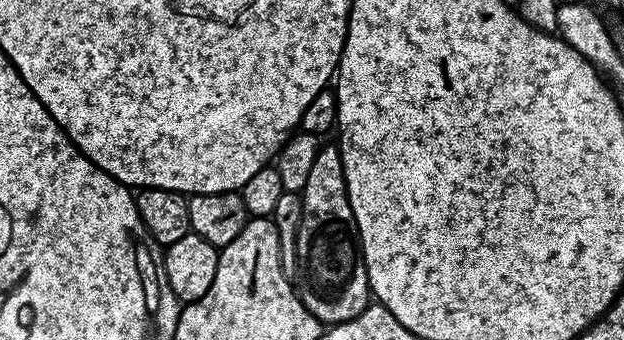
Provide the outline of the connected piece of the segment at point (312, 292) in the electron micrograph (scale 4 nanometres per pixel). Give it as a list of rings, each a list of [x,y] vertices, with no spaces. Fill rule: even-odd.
[[[324,145],[319,151],[317,160],[313,160],[313,169],[309,172],[309,180],[305,180],[305,188],[301,191],[303,200],[303,219],[299,225],[297,232],[297,252],[295,253],[295,270],[299,274],[299,282],[297,278],[297,293],[301,301],[305,304],[305,308],[309,312],[313,312],[313,316],[317,316],[317,320],[324,324],[334,324],[337,322],[348,322],[353,320],[353,316],[357,316],[372,301],[373,295],[371,285],[367,279],[367,269],[363,263],[363,250],[359,246],[359,233],[357,232],[357,224],[353,216],[353,208],[349,204],[349,196],[347,195],[347,185],[345,184],[345,176],[343,175],[343,165],[341,164],[341,156],[339,155],[338,145]]]

